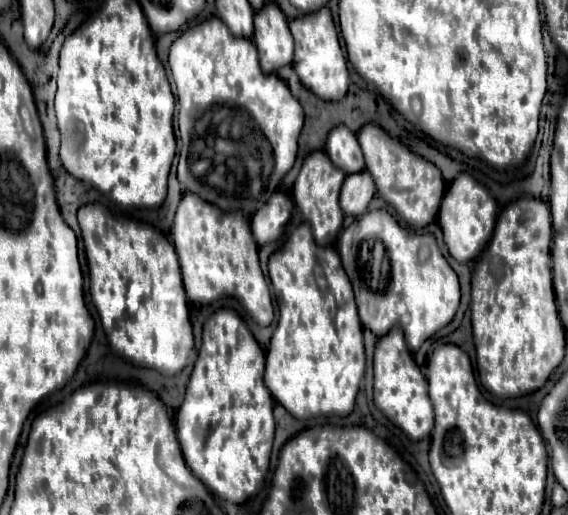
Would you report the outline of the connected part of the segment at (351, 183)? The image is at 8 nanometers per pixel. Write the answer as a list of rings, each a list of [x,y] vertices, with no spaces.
[[[361,172],[361,174],[349,174],[345,178],[345,186],[341,188],[341,210],[347,216],[361,216],[369,202],[375,196],[375,184],[369,172]]]

